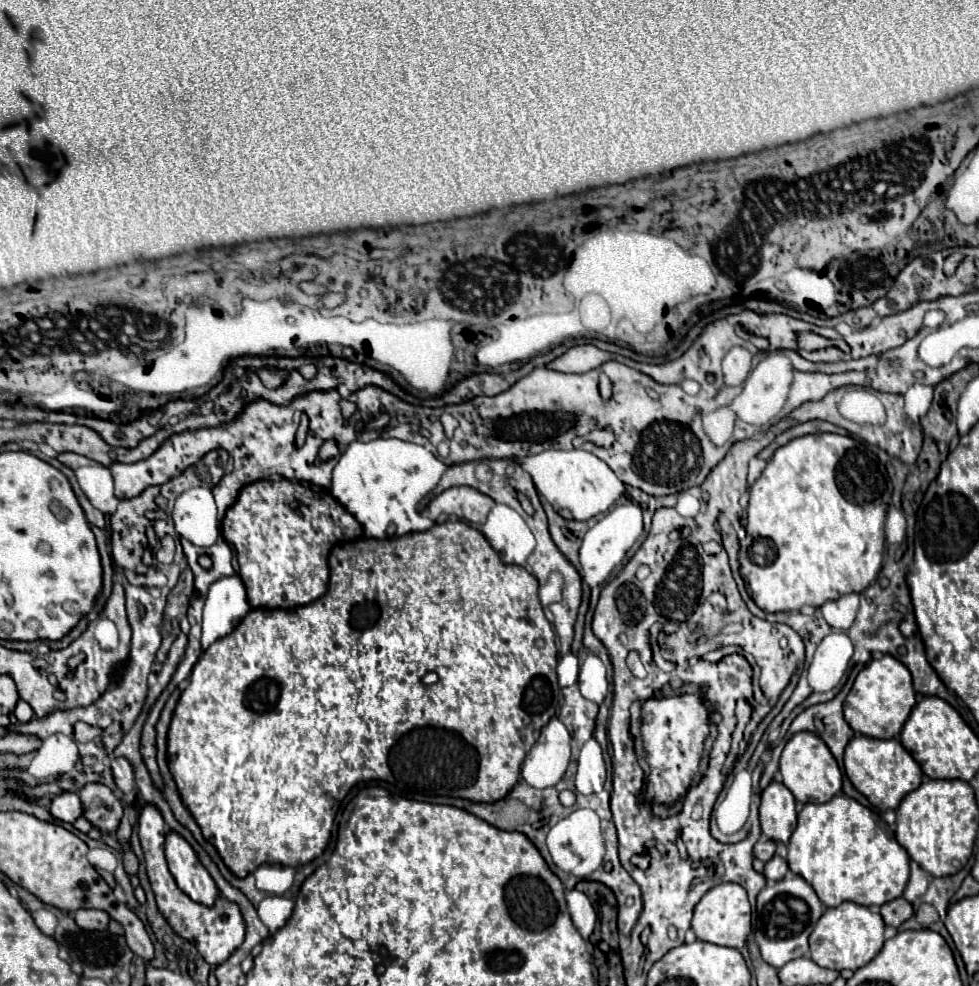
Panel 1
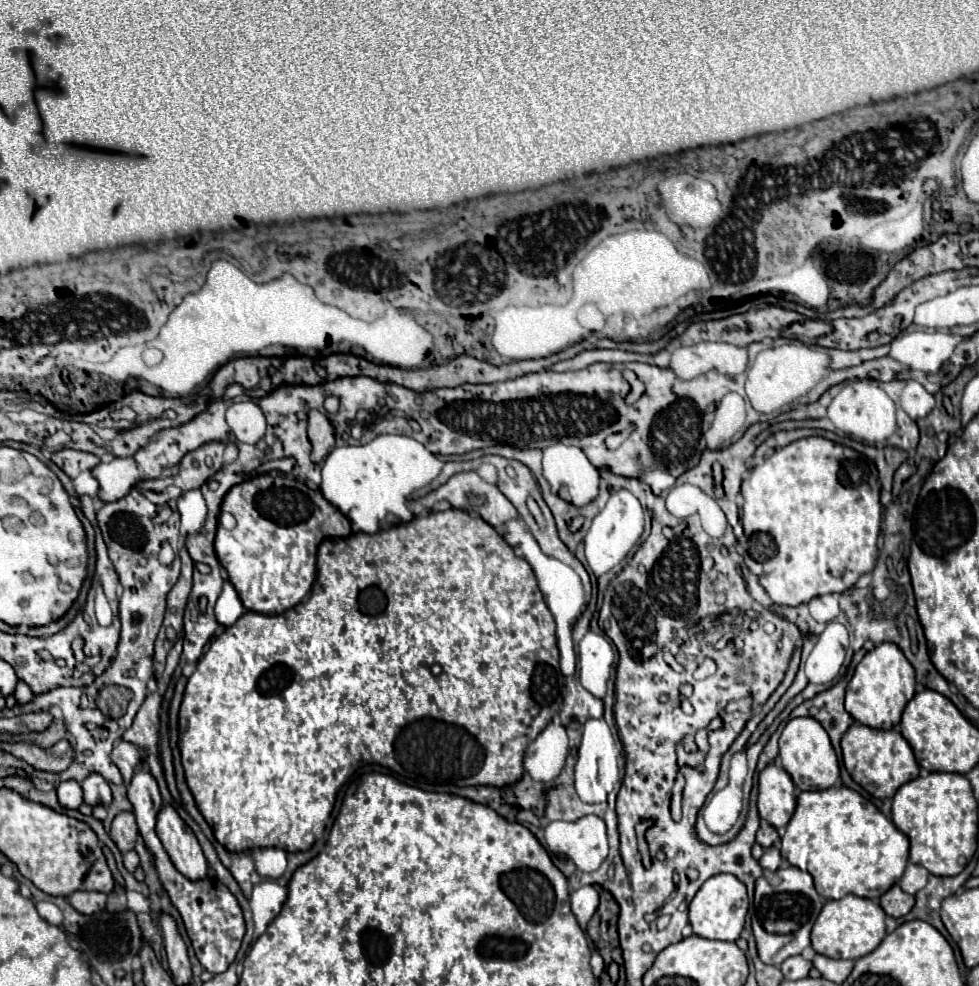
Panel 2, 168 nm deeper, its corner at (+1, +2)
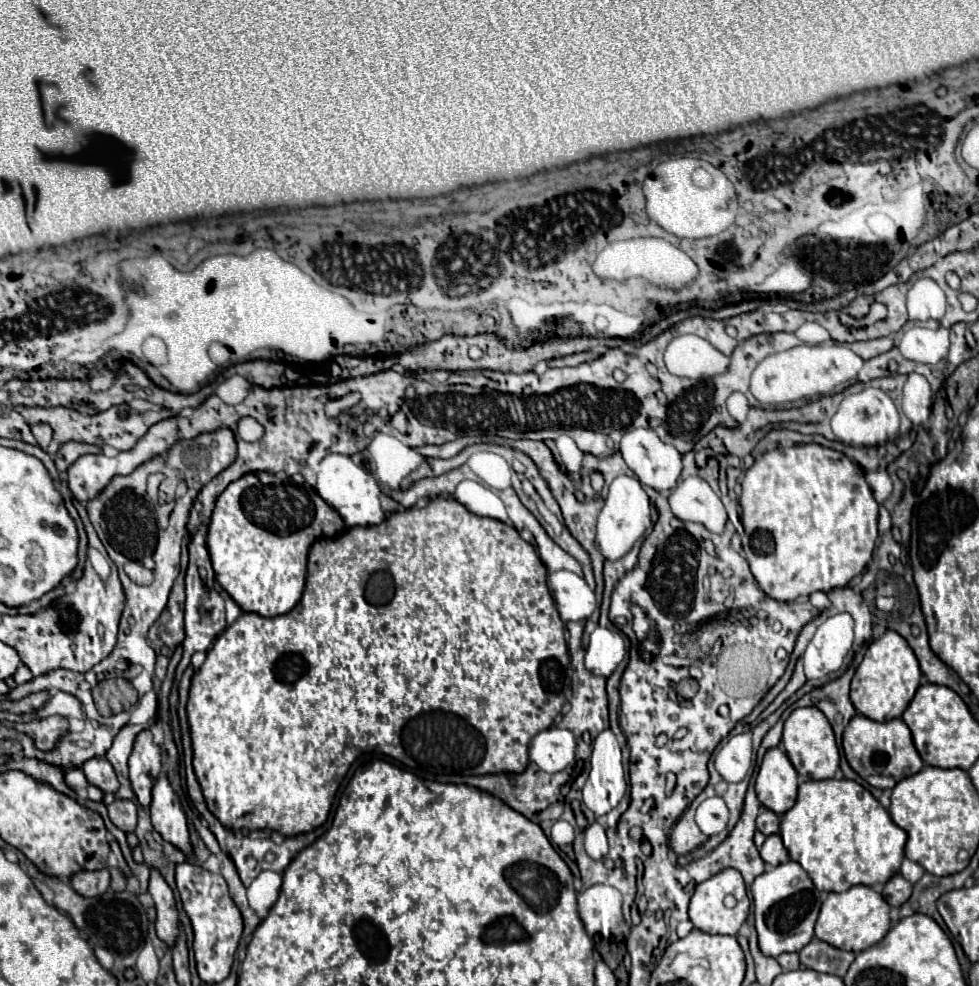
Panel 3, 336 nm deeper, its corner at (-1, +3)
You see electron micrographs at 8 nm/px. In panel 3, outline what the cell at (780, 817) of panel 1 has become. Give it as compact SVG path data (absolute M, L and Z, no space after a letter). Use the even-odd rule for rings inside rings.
M780 747L766 751L756 777L756 795L760 803L782 815L796 801L798 773Z

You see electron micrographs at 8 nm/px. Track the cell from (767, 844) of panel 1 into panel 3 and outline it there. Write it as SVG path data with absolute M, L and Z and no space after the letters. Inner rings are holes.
M762 807L760 815L756 817L756 827L758 827L758 831L762 831L764 835L778 833L778 831L780 831L780 817L778 817L774 811Z

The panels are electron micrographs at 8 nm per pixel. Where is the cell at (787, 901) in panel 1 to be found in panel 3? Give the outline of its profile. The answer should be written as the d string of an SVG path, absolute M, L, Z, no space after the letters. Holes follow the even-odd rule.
M786 861L772 871L766 871L750 885L758 943L764 955L778 957L780 953L800 951L814 937L814 923L820 913L820 891L810 881L808 873L796 863Z

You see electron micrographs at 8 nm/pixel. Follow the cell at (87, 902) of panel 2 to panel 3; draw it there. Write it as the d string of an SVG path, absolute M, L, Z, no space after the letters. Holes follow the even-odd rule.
M98 869L98 871L78 871L70 877L72 887L86 897L96 897L102 895L108 885L110 885L110 873L108 869Z

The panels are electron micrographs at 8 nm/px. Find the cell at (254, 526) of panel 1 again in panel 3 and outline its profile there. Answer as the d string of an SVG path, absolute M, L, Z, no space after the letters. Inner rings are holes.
M248 473L246 477L230 483L224 493L218 497L216 501L216 507L212 511L212 519L210 519L210 525L208 525L208 537L206 537L206 547L208 547L208 553L210 553L210 559L212 559L212 567L214 567L214 577L216 577L216 583L240 605L242 611L252 611L252 613L258 613L262 617L276 617L276 615L284 615L288 613L290 609L294 609L294 605L300 601L302 597L302 591L304 591L304 583L306 583L306 561L308 561L308 549L310 545L320 539L320 537L334 537L338 535L340 531L344 531L344 521L342 517L330 507L326 505L326 501L322 501L322 497L316 493L314 487L302 483L302 485L296 485L294 481L286 479L286 481L278 481L274 475L268 475L268 473Z

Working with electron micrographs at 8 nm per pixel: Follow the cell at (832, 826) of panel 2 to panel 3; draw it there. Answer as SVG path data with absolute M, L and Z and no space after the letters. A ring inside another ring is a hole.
M810 779L800 783L794 807L782 815L780 837L784 839L784 847L788 849L790 859L802 865L820 891L846 891L854 885L886 883L894 873L898 873L906 845L906 831L894 825L888 811L868 789L850 779Z

